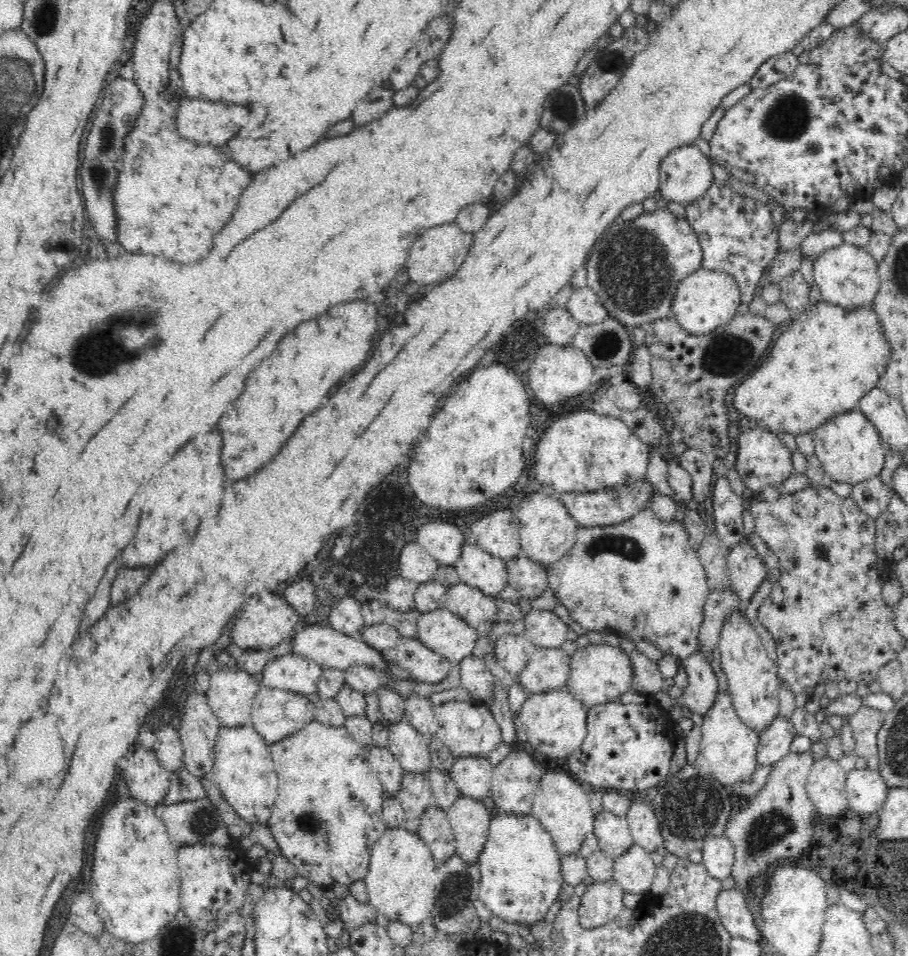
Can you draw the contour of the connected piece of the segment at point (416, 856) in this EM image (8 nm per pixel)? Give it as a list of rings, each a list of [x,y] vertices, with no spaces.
[[[404,827],[387,828],[370,850],[365,879],[369,903],[390,921],[400,921],[411,927],[420,924],[434,906],[439,882],[436,868],[437,861],[418,832],[410,832]]]

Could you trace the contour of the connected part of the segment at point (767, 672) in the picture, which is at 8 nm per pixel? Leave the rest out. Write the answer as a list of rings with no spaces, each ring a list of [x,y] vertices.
[[[743,606],[730,613],[724,621],[716,657],[727,676],[728,690],[738,717],[760,734],[779,714],[781,682],[775,661],[768,656],[753,623],[742,615],[742,611]]]

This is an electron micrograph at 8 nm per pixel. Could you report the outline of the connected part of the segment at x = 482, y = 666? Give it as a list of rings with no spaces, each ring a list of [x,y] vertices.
[[[470,655],[458,663],[461,687],[466,689],[481,704],[489,707],[492,703],[493,676],[488,670],[485,659]]]

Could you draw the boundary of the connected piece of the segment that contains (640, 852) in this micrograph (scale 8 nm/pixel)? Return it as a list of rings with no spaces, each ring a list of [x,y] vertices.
[[[632,845],[626,853],[613,859],[613,881],[625,893],[650,895],[657,868],[651,852]]]

